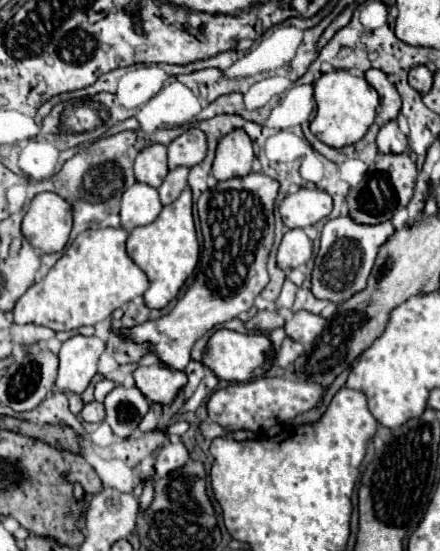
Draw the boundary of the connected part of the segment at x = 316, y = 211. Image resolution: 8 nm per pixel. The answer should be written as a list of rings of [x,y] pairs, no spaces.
[[[301,188],[283,198],[279,212],[287,228],[305,228],[327,218],[333,210],[333,198],[319,188]]]

